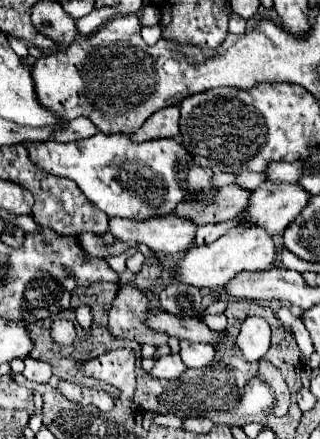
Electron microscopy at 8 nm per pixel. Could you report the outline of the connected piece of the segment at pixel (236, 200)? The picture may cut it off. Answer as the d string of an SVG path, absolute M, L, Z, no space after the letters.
M224 185L216 195L216 199L212 199L212 203L208 203L204 209L198 203L182 201L174 215L190 217L198 225L220 223L238 217L240 211L248 207L248 203L250 203L250 191L244 191L244 187L236 185Z

